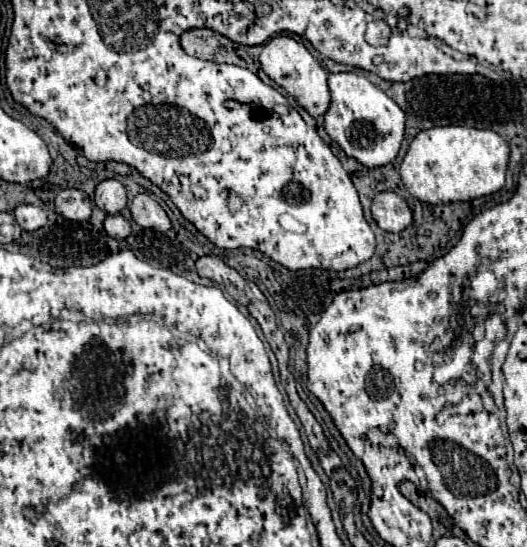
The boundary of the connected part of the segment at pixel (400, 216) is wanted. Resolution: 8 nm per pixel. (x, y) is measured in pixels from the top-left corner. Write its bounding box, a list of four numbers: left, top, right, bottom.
[372,191,412,233]

